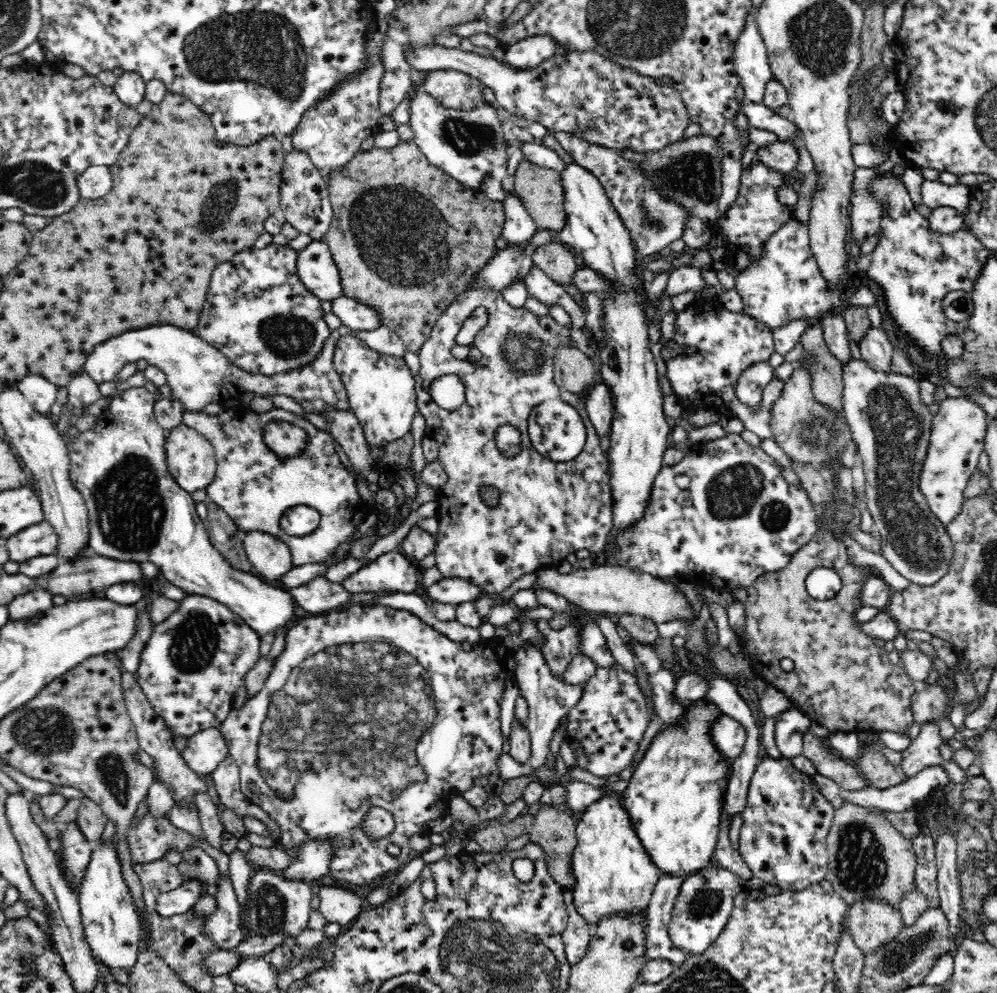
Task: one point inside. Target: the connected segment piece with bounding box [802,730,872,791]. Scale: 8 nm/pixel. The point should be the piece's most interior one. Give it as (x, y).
(816, 749)

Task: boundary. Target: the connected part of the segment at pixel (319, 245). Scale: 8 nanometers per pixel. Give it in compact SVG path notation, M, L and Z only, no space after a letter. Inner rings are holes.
M312 241L298 252L297 274L320 301L332 302L343 296L339 269L326 242Z

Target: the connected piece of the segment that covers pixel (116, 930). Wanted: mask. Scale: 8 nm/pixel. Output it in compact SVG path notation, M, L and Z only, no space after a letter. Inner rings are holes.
M101 839L92 844L91 861L86 874L77 888L80 901L81 921L86 942L97 961L112 968L130 972L139 955L141 946L141 923L136 905L125 883L120 855L113 839Z

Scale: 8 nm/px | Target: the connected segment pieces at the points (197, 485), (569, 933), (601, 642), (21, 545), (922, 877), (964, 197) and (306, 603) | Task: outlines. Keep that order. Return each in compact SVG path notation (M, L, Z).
M182 423L169 430L165 444L168 472L176 483L188 493L205 489L214 480L217 471L217 458L212 443L196 429Z
M571 887L563 888L564 903L568 906L568 924L562 934L564 951L570 966L576 964L588 950L593 927L582 918L573 903L573 891Z
M595 621L582 625L580 630L580 654L594 659L599 668L612 668L616 660L606 643L606 637Z
M46 519L19 531L7 539L11 560L21 563L35 556L56 555L58 536Z
M919 832L912 840L912 848L916 855L916 892L926 895L929 907L936 908L941 906L938 892L938 869L935 859L934 840Z
M926 179L922 184L922 200L931 209L950 206L962 213L970 202L970 187L960 183L948 185L938 180Z
M324 577L312 578L310 582L288 589L288 591L297 606L300 606L305 612L314 615L323 614L327 610L345 609L352 604L350 600L351 593L343 587L343 583L332 582Z

